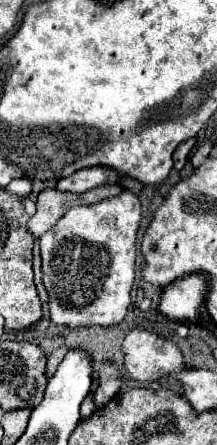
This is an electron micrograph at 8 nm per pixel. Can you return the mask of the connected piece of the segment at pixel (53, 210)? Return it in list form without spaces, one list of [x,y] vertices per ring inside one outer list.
[[[103,186],[85,194],[71,194],[71,192],[59,192],[55,188],[47,188],[37,196],[37,212],[29,220],[29,232],[39,238],[45,230],[51,230],[63,214],[77,206],[77,204],[91,204],[97,200],[103,200],[107,196],[119,194],[123,188],[121,186]]]

